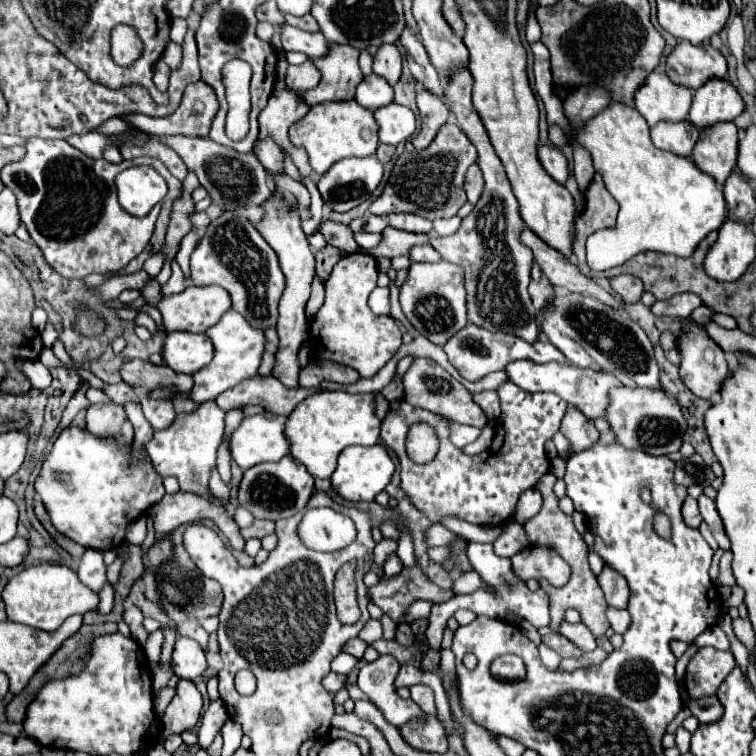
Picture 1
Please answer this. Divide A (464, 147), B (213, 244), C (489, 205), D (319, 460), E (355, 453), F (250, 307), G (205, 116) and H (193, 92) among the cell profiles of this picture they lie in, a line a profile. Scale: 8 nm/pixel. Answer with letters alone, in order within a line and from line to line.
A
B F
C
D
E
G H

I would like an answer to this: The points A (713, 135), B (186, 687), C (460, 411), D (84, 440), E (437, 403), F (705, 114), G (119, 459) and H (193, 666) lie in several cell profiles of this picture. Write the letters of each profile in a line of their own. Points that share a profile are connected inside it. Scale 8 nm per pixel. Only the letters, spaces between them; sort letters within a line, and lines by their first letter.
A
B
C E
D G
F
H

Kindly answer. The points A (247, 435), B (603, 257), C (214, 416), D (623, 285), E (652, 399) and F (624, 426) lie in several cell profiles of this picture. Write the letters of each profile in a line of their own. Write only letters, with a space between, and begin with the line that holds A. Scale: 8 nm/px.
A
B
C
D
E F

